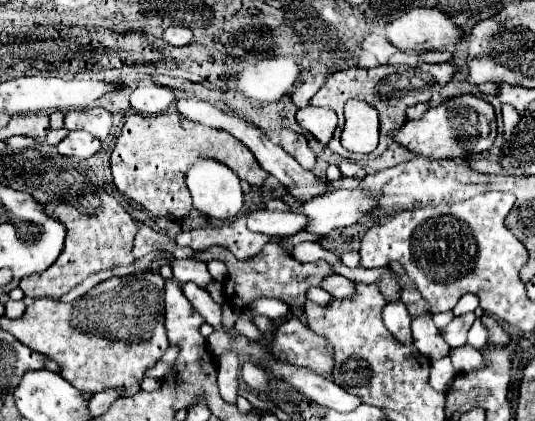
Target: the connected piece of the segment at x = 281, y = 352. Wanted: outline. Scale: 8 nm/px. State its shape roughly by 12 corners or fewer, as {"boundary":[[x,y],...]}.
{"boundary":[[295,315],[273,333],[271,351],[323,377],[333,369],[331,345]]}

